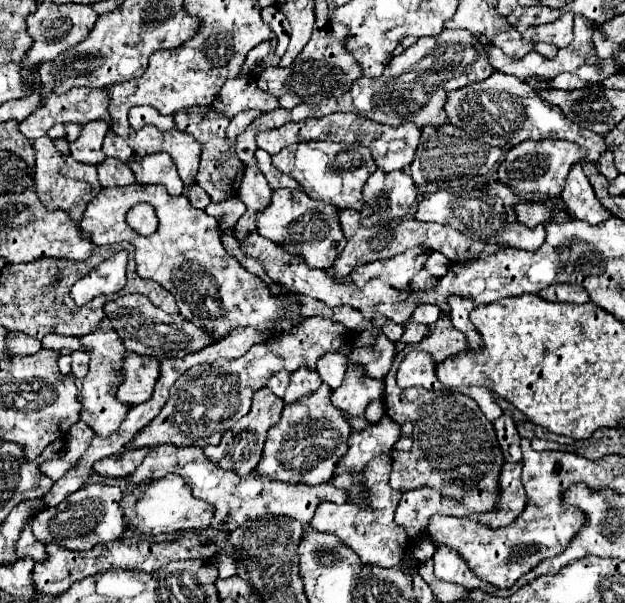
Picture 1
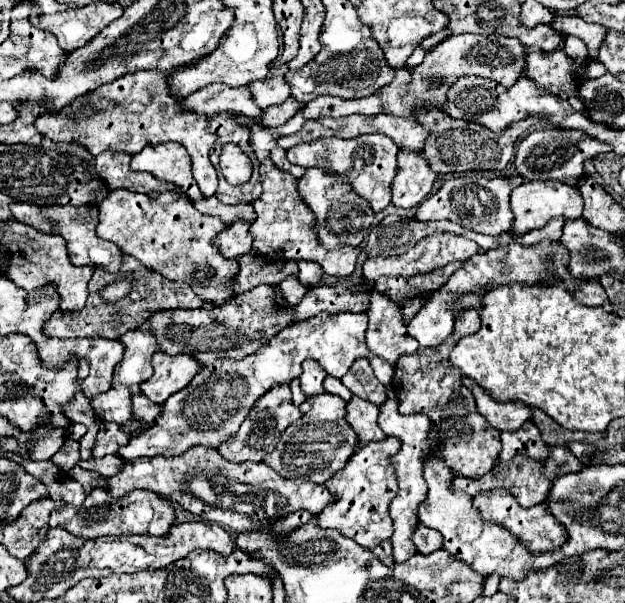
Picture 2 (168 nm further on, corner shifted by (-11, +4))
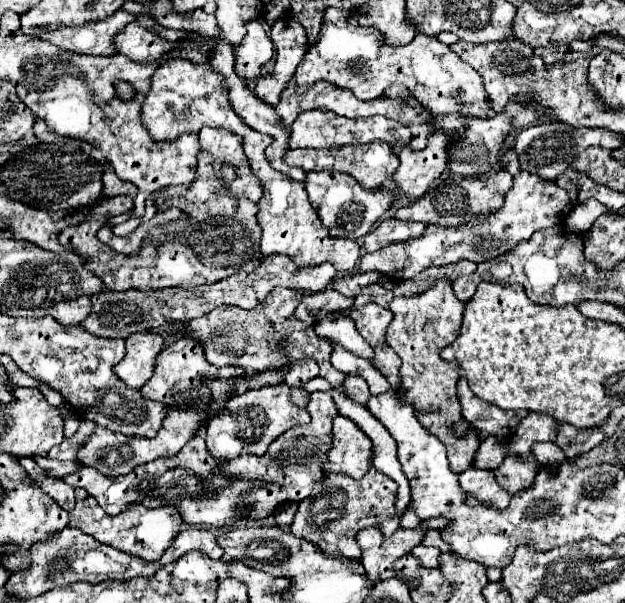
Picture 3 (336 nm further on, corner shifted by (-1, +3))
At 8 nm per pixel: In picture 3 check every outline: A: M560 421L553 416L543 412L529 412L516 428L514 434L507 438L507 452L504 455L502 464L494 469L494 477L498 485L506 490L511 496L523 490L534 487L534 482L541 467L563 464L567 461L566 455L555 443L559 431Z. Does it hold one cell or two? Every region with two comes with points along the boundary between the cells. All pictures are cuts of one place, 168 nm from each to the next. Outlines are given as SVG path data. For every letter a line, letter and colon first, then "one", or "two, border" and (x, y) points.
A: two, border (554, 443), (549, 441), (537, 442), (532, 447), (533, 455), (541, 466)

